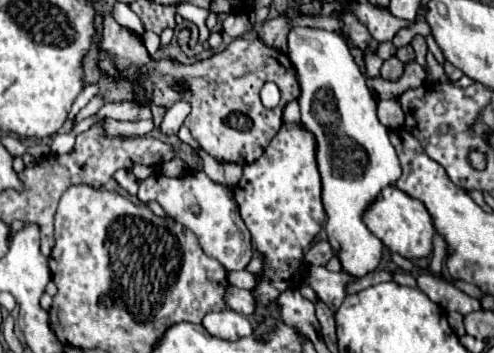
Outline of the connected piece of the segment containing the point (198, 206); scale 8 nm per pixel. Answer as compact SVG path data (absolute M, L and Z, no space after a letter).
M188 172L182 178L150 176L140 182L138 198L142 204L146 204L148 200L156 200L168 216L190 228L196 234L202 250L208 256L216 258L226 270L244 270L250 264L254 246L248 228L244 226L244 220L240 218L234 200L220 184L212 182L204 172Z

